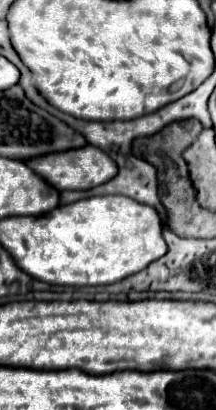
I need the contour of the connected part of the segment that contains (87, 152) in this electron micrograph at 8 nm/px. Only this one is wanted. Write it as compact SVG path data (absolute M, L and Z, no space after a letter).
M84 145L78 149L56 151L50 155L40 155L36 159L26 159L24 165L28 165L36 175L40 175L44 181L48 181L48 185L56 187L58 191L92 189L96 185L106 183L112 175L116 175L116 163L112 163L112 159L108 159L108 155L104 155L104 151L100 151L94 145Z

